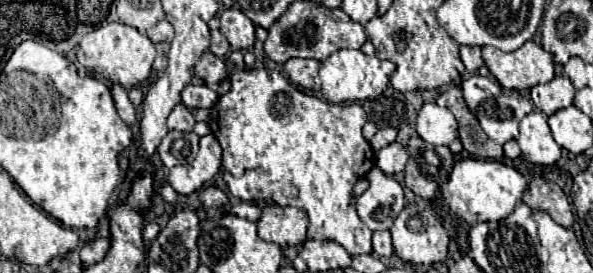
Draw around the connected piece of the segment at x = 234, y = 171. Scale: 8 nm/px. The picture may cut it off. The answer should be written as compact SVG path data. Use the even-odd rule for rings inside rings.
M251 69L251 71L239 71L239 73L233 73L231 75L231 91L221 95L219 101L215 103L215 107L211 109L211 121L209 121L209 127L211 127L211 133L217 137L217 141L221 143L221 149L223 149L223 181L227 183L229 191L233 197L241 199L241 201L247 201L247 203L259 203L259 201L273 201L281 207L285 205L293 205L293 207L299 207L299 209L305 209L307 215L309 215L309 231L307 231L307 237L309 239L329 239L329 241L335 241L339 243L341 247L345 247L345 251L349 255L367 255L367 253L373 253L373 247L371 247L371 231L361 223L355 207L351 205L351 195L353 195L353 187L355 183L367 175L373 165L375 165L375 151L373 147L369 145L369 141L365 141L365 137L361 135L361 129L363 125L367 123L367 115L363 111L361 105L353 103L353 105L335 105L335 103L327 103L327 101L321 101L317 99L315 95L305 95L303 91L299 91L293 83L289 83L277 69L269 71L269 69Z

